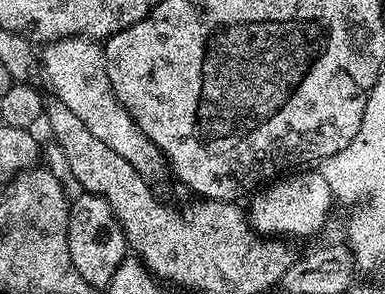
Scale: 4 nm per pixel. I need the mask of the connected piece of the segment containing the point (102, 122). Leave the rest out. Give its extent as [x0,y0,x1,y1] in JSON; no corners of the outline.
[40,36,164,182]

